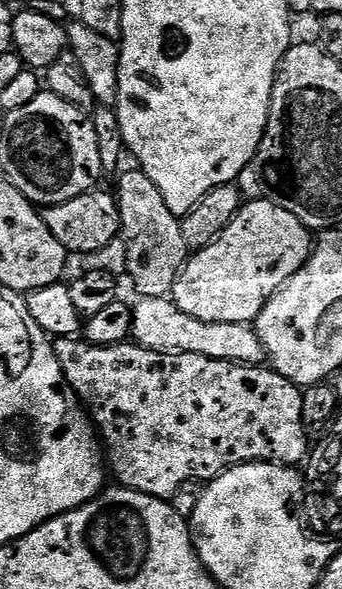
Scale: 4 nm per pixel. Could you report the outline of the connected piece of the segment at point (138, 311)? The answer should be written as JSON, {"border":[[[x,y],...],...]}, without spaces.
{"border":[[[167,296],[140,297],[132,305],[131,340],[153,353],[197,353],[210,359],[239,361],[242,365],[260,365],[266,357],[260,336],[251,324],[206,323],[194,315],[186,315]]]}

